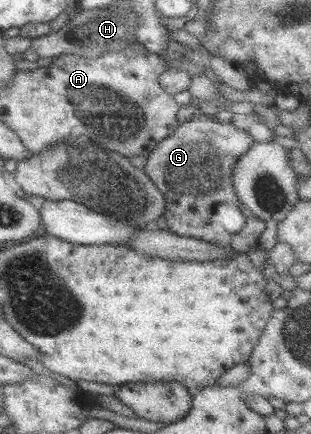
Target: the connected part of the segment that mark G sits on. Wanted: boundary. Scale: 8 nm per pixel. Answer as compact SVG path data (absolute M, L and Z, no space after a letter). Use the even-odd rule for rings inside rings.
M199 113L193 121L187 122L173 136L167 137L147 158L144 169L150 179L163 191L168 199L168 230L184 235L214 242L222 247L231 247L238 252L247 252L257 245L258 237L264 232L266 223L254 216L252 210L238 197L233 184L233 171L238 161L250 151L254 139L246 130L228 122L214 121L214 115ZM219 203L237 205L246 215L247 223L243 231L234 235L215 234L212 227L212 211Z

